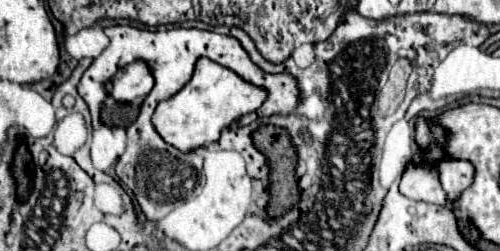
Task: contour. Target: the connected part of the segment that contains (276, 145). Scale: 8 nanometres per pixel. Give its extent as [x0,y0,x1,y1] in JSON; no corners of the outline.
[254,124,300,216]

